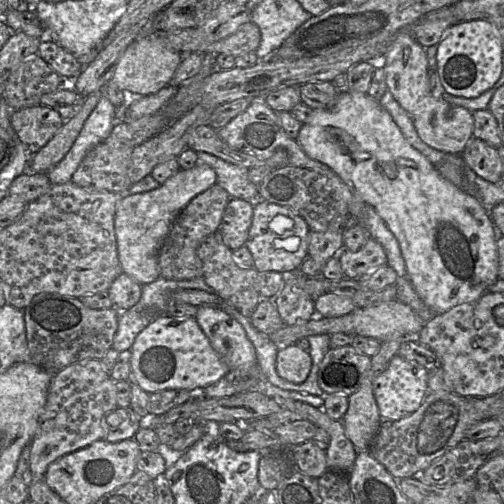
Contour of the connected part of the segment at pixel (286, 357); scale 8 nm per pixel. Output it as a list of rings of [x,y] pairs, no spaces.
[[[296,344],[282,347],[277,354],[276,368],[278,374],[292,383],[304,382],[311,370],[312,359],[308,351]]]

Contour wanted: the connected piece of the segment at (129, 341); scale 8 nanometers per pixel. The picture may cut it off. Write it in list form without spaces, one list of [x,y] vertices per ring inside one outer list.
[[[159,277],[155,281],[142,285],[142,294],[139,301],[130,309],[121,311],[118,319],[118,328],[114,336],[112,348],[121,352],[132,348],[136,336],[147,327],[152,321],[168,312],[168,306],[176,304],[173,301],[173,293],[182,289],[206,289],[208,292],[214,291],[206,287],[203,277],[190,280],[169,280]]]

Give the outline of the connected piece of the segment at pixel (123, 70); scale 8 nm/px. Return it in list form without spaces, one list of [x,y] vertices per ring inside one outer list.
[[[154,33],[131,43],[120,57],[107,84],[140,95],[154,94],[168,85],[182,61],[182,54],[168,46],[161,34]]]

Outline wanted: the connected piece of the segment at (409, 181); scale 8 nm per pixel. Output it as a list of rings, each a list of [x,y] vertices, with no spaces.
[[[339,90],[336,103],[332,108],[316,108],[312,110],[310,117],[302,124],[296,141],[310,158],[327,165],[360,196],[366,205],[374,207],[398,241],[407,269],[407,278],[422,302],[435,314],[442,314],[457,305],[478,300],[482,295],[488,293],[489,288],[499,279],[497,251],[498,232],[493,224],[489,210],[479,199],[459,189],[445,179],[439,173],[436,166],[406,140],[390,113],[379,101],[376,101],[367,93]]]

